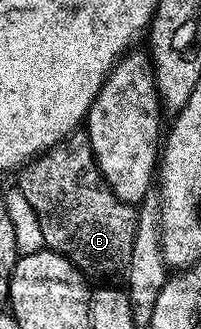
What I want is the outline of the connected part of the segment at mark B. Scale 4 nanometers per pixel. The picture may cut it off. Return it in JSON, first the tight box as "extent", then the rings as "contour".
{"extent":[17,132,138,276],"contour":[[[75,132],[39,154],[18,176],[17,189],[22,190],[30,210],[36,212],[45,249],[62,254],[86,276],[121,275],[125,271],[128,256],[132,256],[138,212],[110,190],[85,133]]]}

